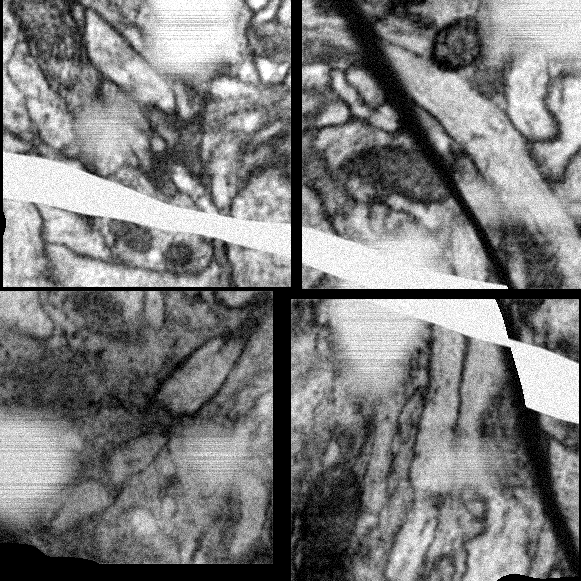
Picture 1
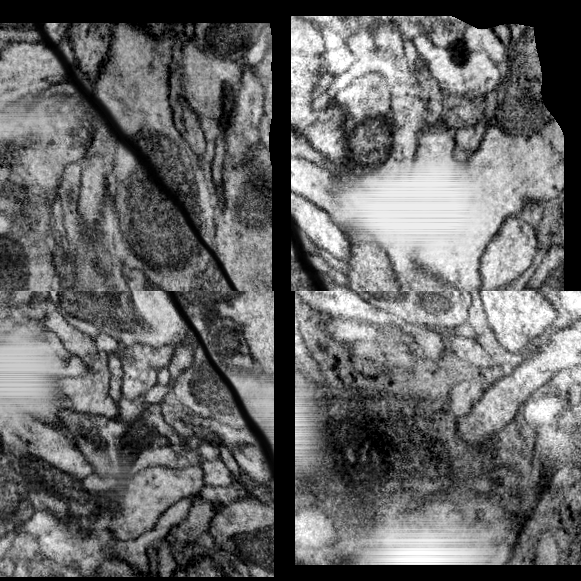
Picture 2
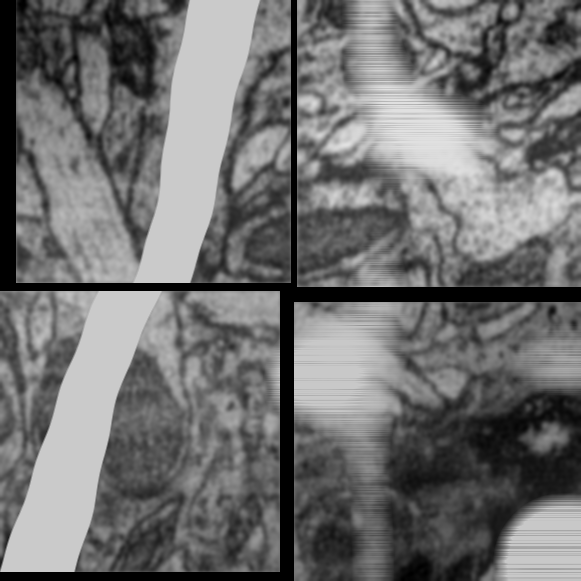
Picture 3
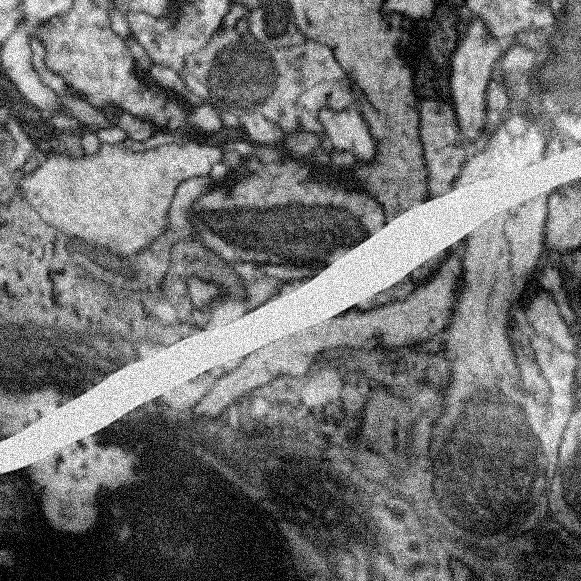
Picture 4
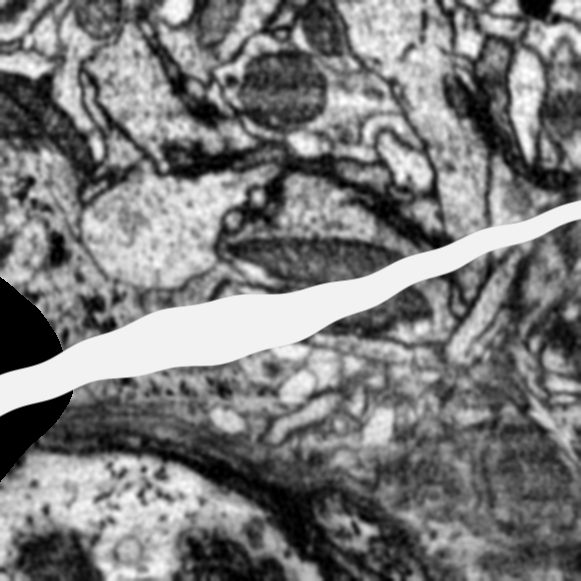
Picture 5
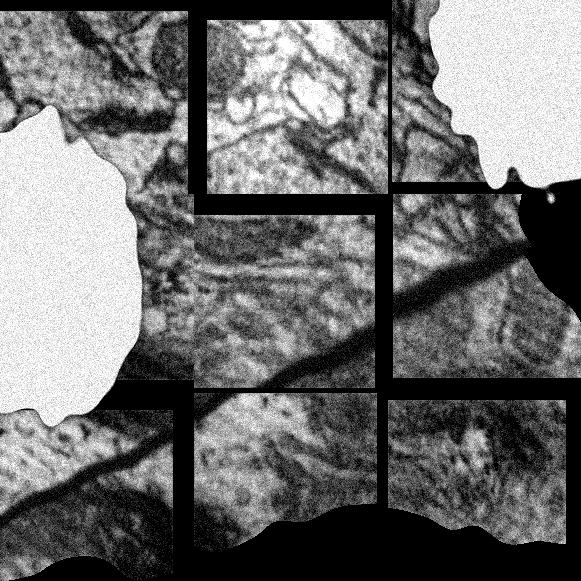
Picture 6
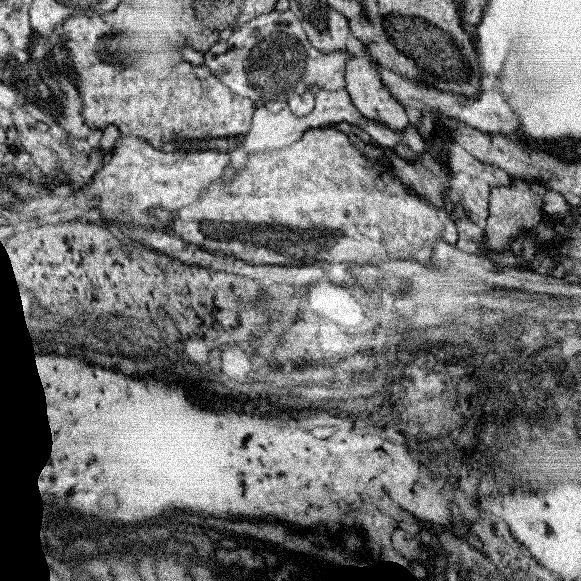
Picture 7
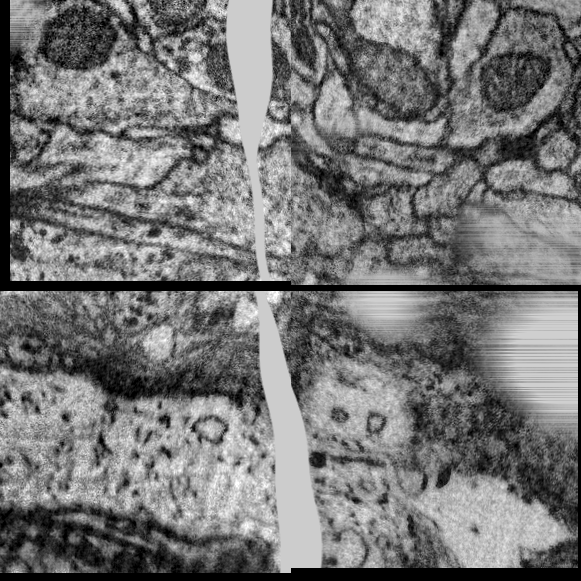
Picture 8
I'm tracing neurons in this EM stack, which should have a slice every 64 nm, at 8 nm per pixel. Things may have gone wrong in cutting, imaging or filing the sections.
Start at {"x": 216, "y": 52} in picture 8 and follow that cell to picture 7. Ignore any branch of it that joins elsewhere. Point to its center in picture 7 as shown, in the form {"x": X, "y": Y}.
{"x": 270, "y": 56}

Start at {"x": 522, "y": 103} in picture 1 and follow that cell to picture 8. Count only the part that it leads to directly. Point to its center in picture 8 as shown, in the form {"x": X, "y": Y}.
{"x": 476, "y": 27}

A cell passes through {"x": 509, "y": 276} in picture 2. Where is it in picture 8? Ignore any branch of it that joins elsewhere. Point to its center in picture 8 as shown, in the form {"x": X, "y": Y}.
{"x": 554, "y": 151}

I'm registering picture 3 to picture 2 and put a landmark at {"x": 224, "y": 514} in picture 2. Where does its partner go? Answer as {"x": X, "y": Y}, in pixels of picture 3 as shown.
{"x": 380, "y": 195}

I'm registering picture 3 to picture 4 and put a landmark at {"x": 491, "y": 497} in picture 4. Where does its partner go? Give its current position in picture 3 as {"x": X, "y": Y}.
{"x": 134, "y": 450}

